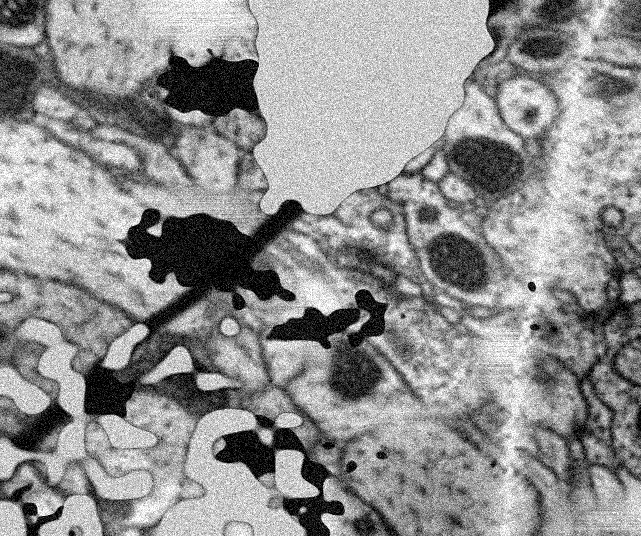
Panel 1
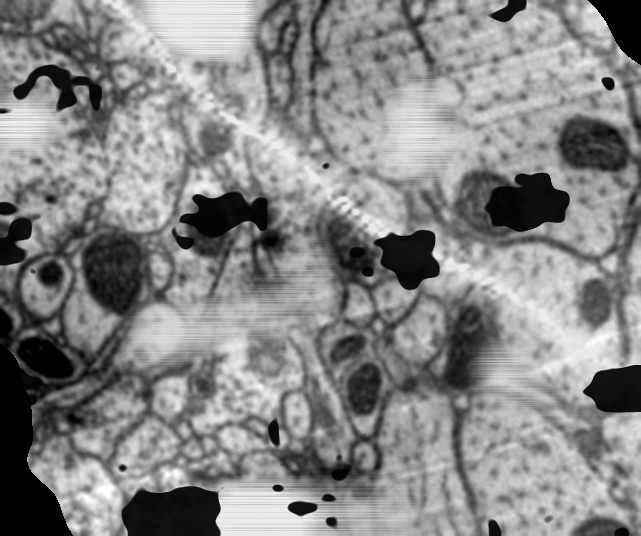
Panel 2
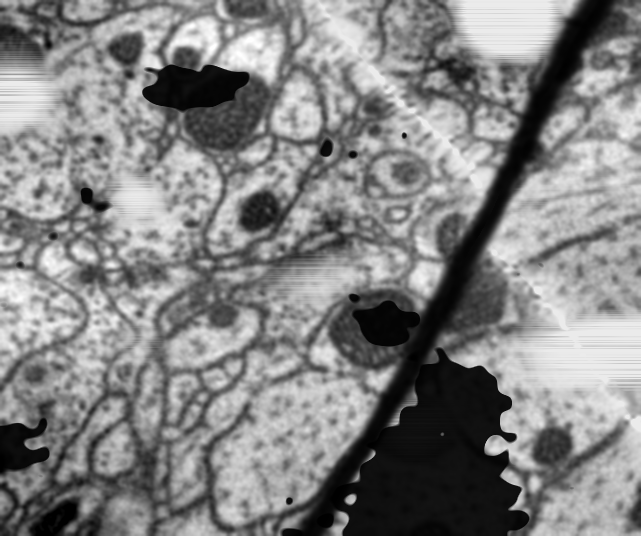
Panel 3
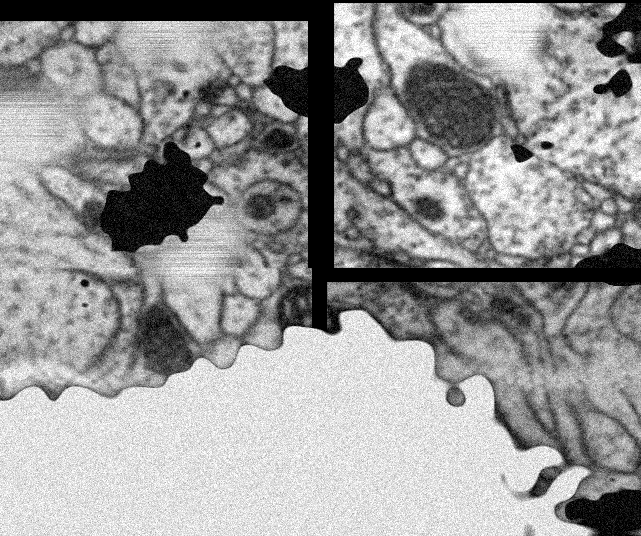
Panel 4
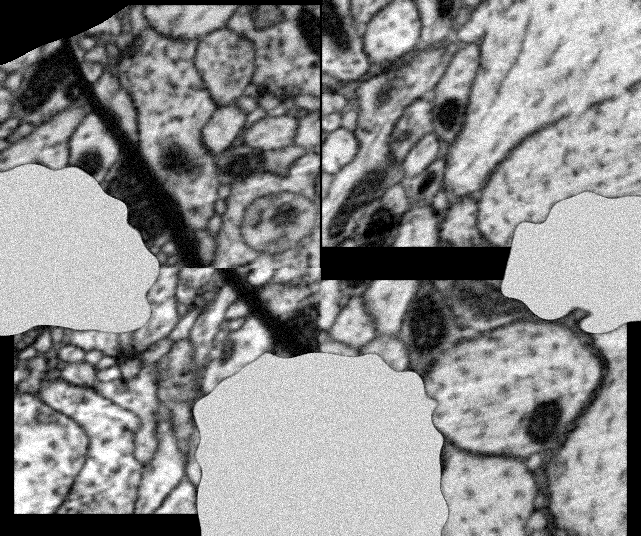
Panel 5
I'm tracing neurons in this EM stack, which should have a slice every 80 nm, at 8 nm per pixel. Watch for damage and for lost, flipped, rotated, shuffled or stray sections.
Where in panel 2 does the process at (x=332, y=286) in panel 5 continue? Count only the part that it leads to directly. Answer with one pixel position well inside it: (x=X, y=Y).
(x=360, y=309)

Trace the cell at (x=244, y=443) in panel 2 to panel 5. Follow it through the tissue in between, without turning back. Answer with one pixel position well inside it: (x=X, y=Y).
(x=269, y=133)

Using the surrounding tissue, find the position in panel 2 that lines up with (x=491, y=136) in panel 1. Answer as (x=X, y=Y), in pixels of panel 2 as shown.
(x=91, y=281)

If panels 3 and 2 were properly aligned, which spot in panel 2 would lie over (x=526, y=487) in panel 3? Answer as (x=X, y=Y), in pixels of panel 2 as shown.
(x=604, y=256)

